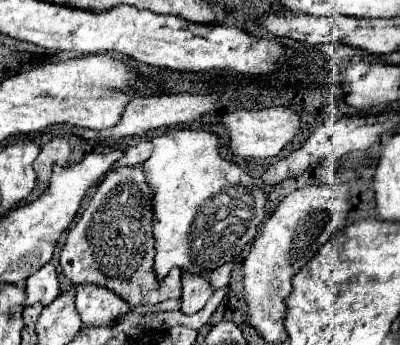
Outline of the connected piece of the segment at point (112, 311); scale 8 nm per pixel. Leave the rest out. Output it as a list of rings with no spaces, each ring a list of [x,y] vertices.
[[[79,286],[75,292],[75,310],[83,326],[113,326],[131,306],[101,286]]]

